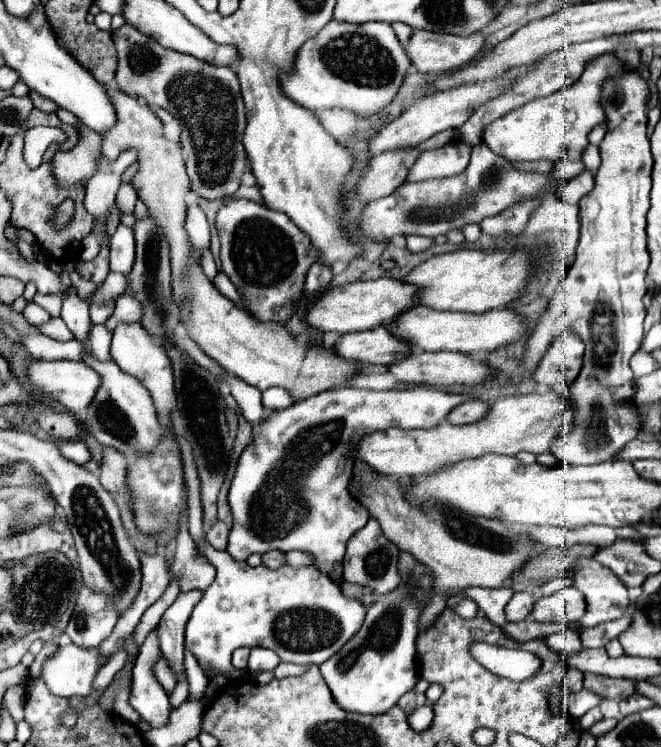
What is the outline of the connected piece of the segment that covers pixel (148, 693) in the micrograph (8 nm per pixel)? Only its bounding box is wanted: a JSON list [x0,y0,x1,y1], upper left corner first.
[130,629,170,727]

